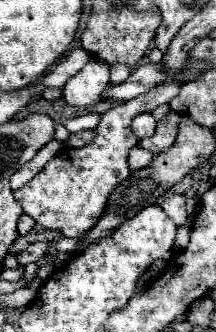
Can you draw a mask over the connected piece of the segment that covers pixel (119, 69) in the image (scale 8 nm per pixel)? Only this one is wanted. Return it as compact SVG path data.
M113 64L111 66L111 84L125 82L125 78L129 76L129 72L131 72L129 64Z

